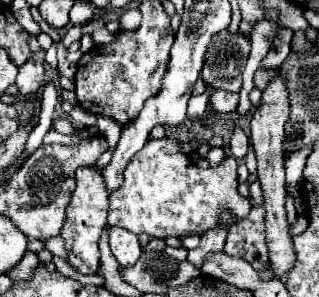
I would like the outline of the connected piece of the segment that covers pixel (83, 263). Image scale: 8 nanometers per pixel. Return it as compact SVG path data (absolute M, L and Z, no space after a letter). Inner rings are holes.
M96 165L90 167L80 167L76 171L76 181L78 189L72 193L72 199L68 203L68 213L66 221L62 227L62 237L66 243L68 251L68 263L78 271L78 273L96 273L98 271L98 239L102 229L106 227L106 213L108 213L108 189L104 183L102 169Z

